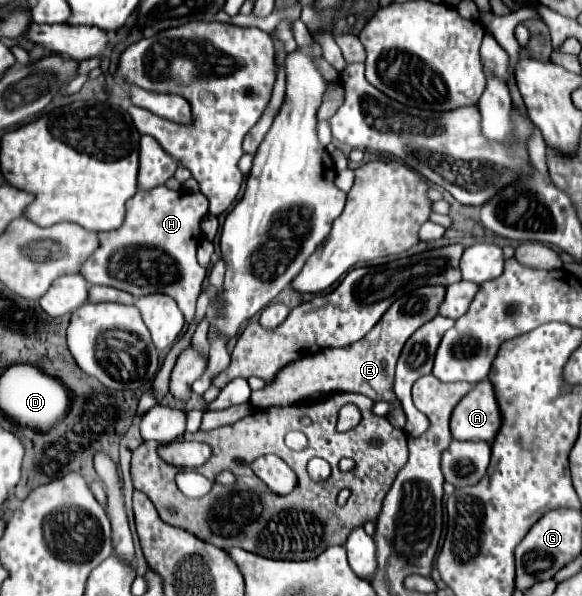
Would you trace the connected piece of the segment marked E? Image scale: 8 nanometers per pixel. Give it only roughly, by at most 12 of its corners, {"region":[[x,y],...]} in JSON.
{"region":[[443,286],[401,296],[359,342],[291,362],[255,408],[315,392],[397,402],[395,364]]}

